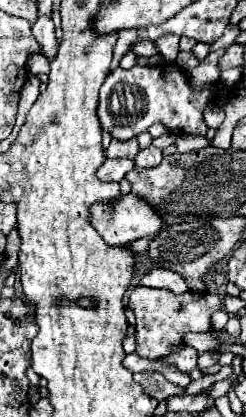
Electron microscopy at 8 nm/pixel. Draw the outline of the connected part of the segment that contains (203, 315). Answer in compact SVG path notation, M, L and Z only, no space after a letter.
M137 286L130 294L128 305L137 318L135 352L143 358L155 360L177 348L183 342L185 332L211 330L211 314L221 310L221 296L213 292L191 292L191 290L187 294L171 294L171 290Z

